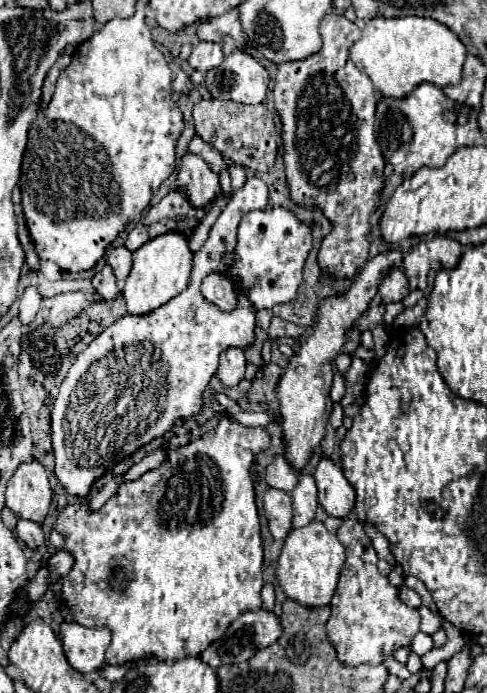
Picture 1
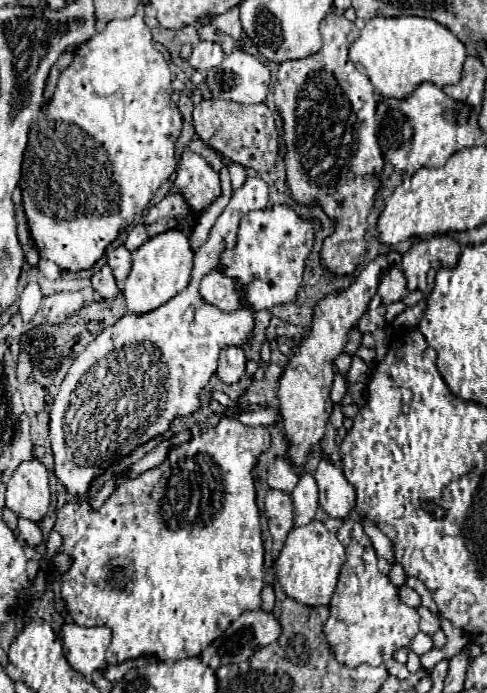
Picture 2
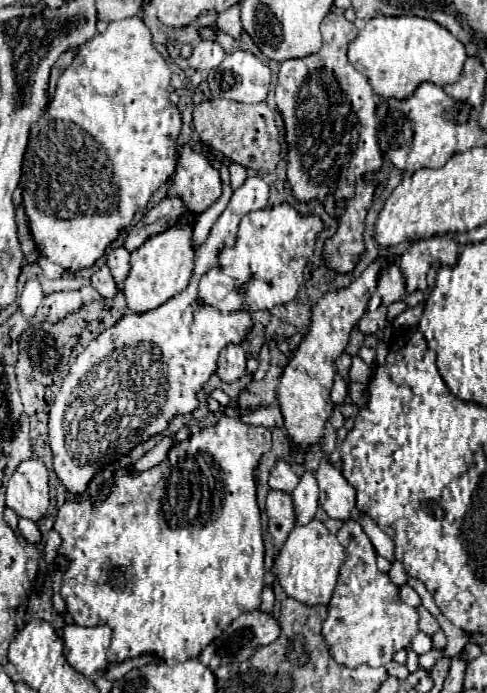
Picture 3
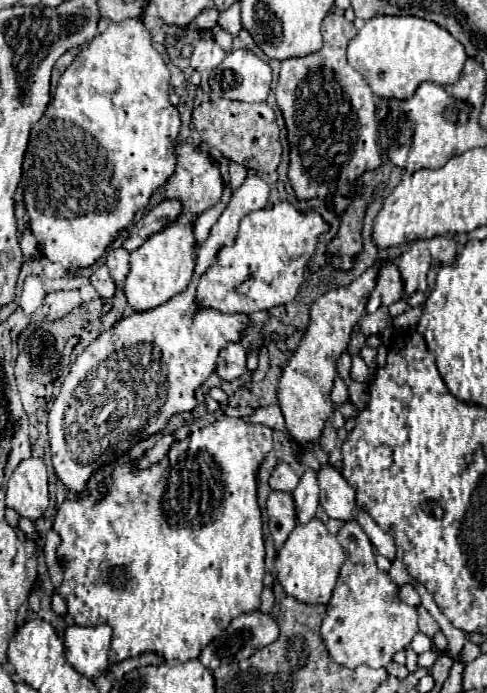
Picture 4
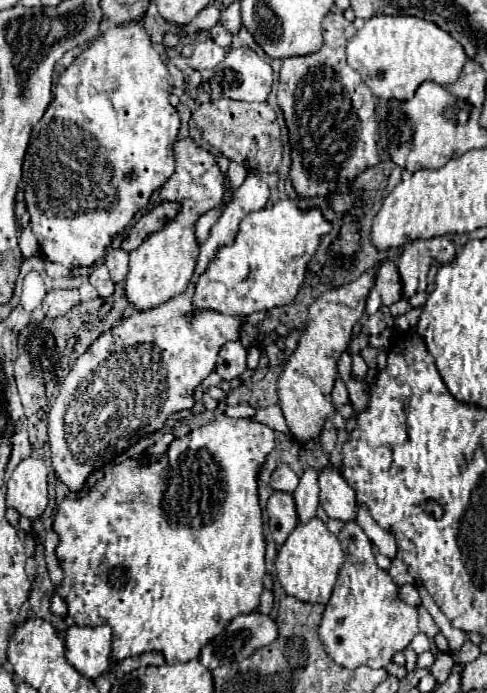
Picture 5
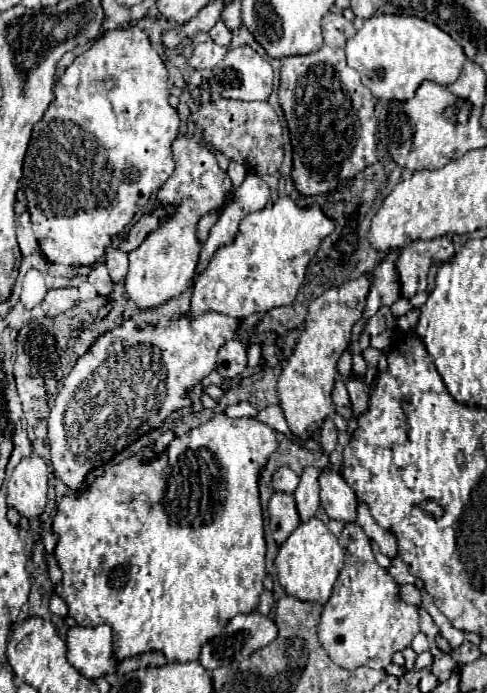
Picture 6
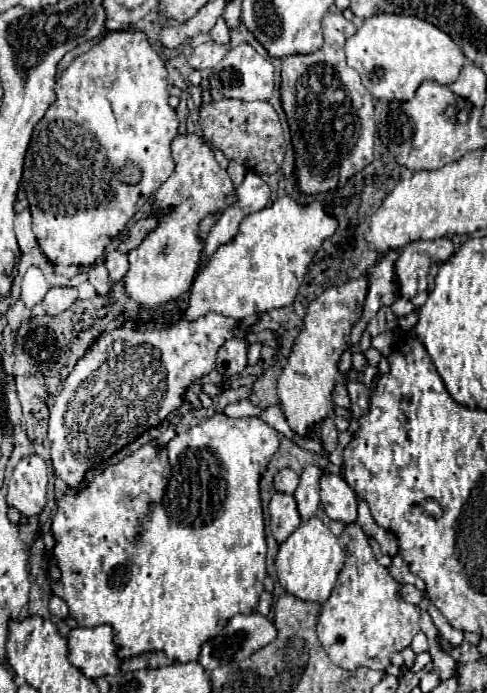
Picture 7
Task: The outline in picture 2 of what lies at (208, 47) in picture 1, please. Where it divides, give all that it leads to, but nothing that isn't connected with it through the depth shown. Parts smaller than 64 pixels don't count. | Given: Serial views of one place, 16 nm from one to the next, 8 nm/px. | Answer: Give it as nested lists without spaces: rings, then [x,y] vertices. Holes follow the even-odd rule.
[[[200,42],[192,50],[192,56],[188,58],[188,64],[198,72],[208,72],[208,70],[220,66],[222,60],[224,60],[224,52],[222,52],[220,44],[216,44],[216,42]]]

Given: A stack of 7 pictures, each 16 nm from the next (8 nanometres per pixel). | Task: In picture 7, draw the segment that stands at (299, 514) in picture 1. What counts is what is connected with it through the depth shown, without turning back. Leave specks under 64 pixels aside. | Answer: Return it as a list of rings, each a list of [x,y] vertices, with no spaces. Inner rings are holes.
[[[306,466],[300,476],[300,484],[294,492],[294,498],[298,502],[298,512],[302,522],[308,522],[320,506],[320,476],[322,468],[318,466]]]

